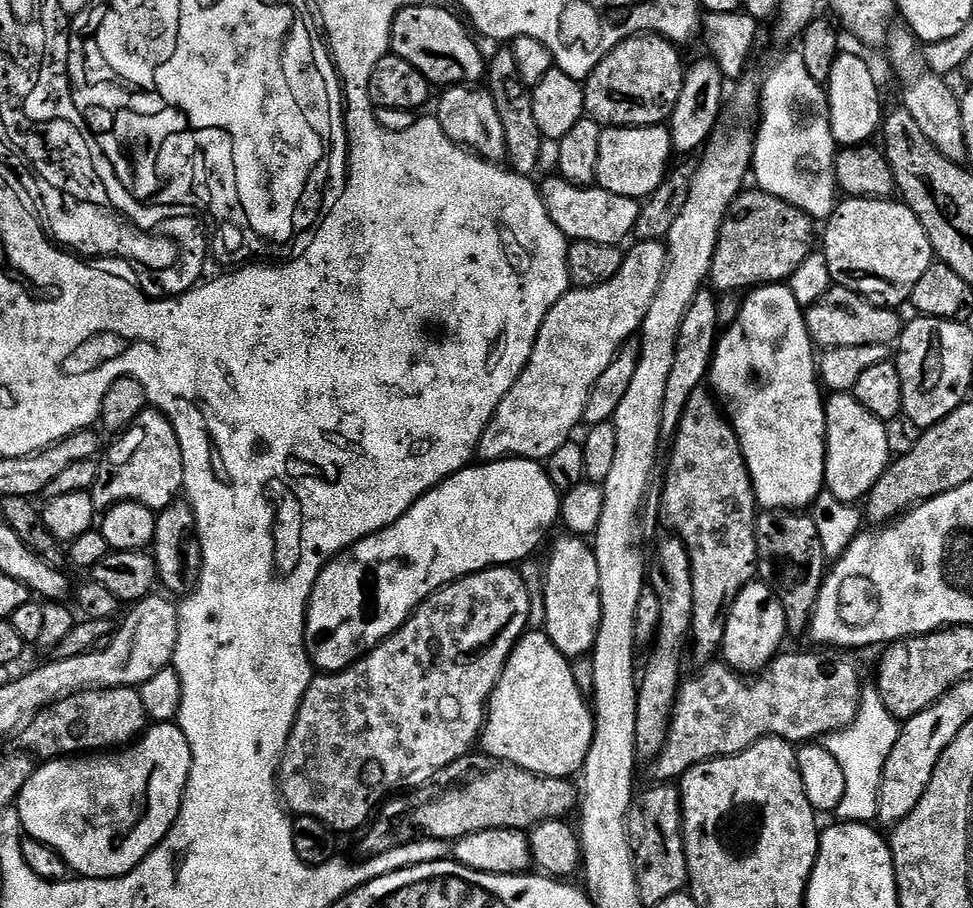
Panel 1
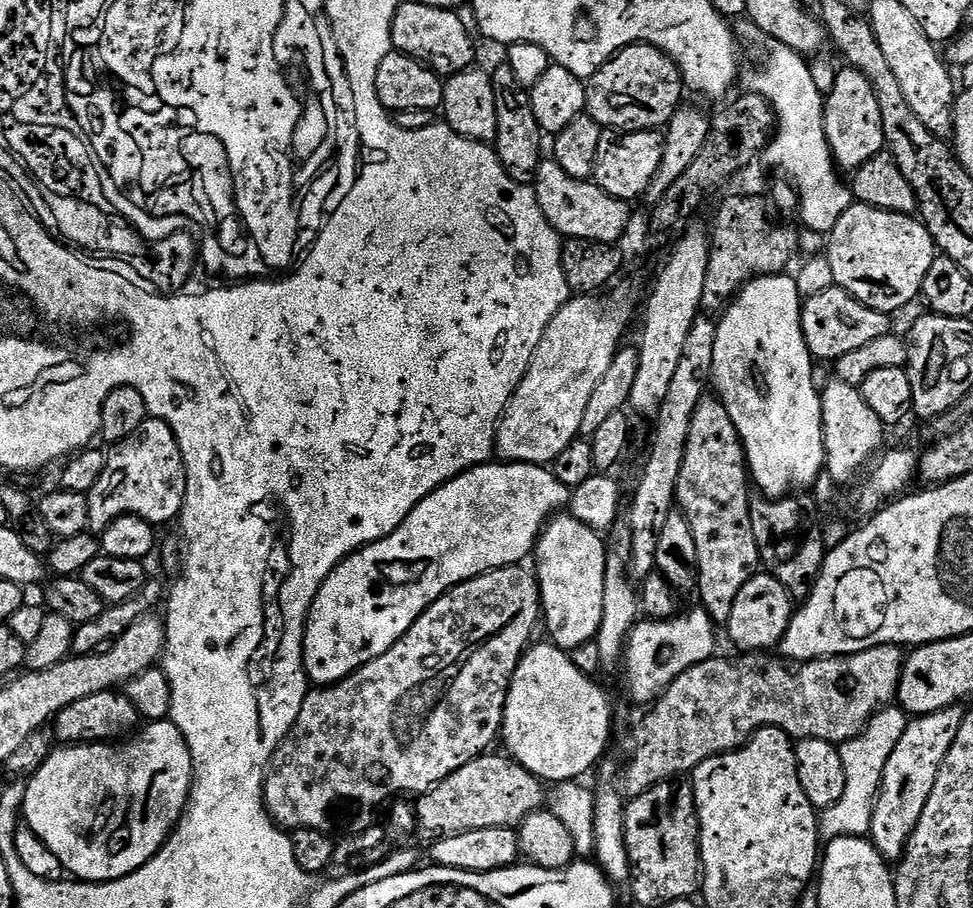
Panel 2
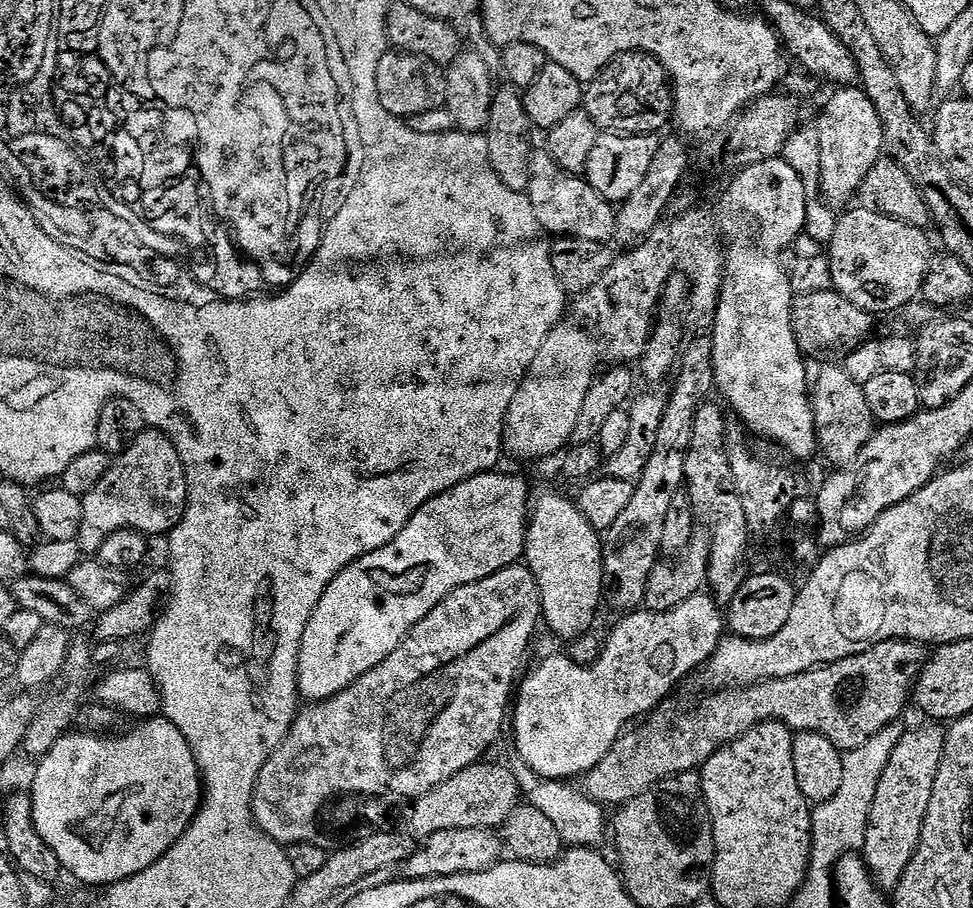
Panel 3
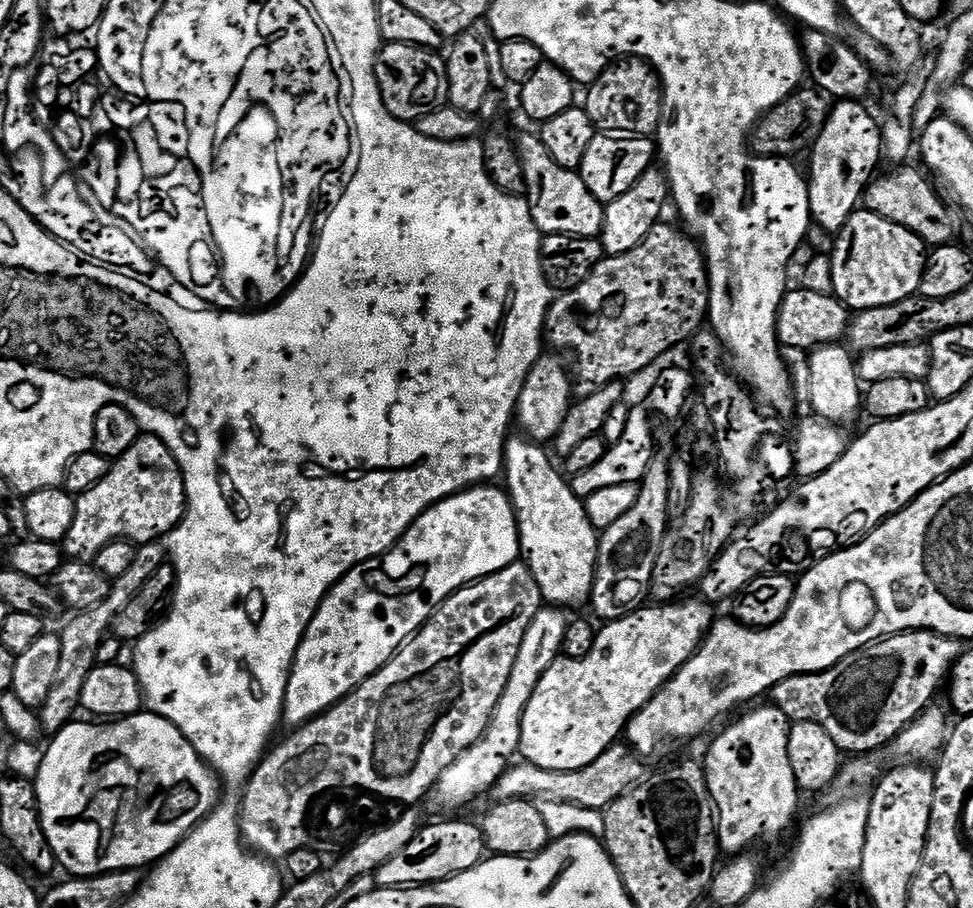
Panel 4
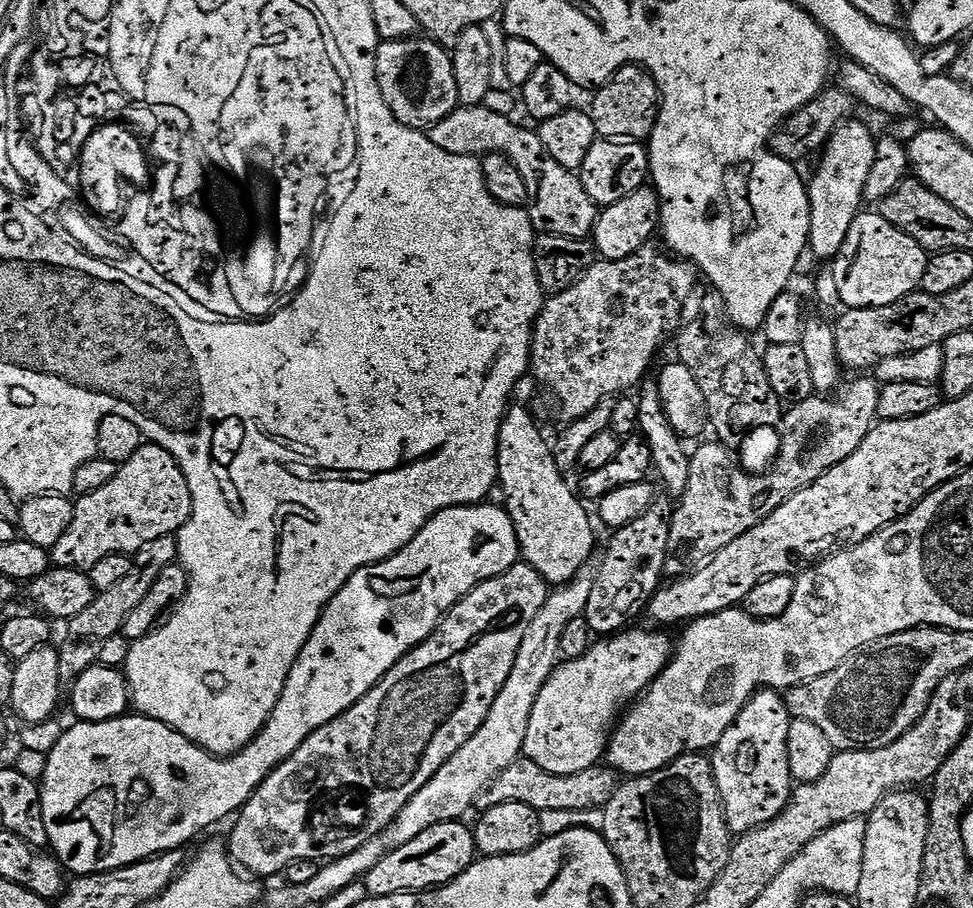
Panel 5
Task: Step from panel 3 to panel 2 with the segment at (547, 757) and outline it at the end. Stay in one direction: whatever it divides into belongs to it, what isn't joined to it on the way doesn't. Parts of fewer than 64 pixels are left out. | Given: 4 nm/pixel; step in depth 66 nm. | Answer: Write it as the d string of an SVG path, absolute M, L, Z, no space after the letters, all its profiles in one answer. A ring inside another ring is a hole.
M695 606L689 612L673 615L667 620L641 619L632 625L632 633L624 646L622 669L624 688L636 704L651 705L690 666L706 662L717 655L717 625L702 606ZM551 642L533 643L531 647L525 651L521 656L518 666L512 675L512 681L508 687L508 697L506 698L506 706L504 707L504 725L502 727L502 744L506 747L507 755L512 759L517 760L518 763L525 765L530 774L534 774L541 782L551 782L553 785L560 784L564 781L579 781L582 776L586 775L588 771L595 769L601 763L602 757L600 755L604 752L604 747L608 744L608 738L612 732L612 704L608 701L608 696L579 668L578 665L572 661L573 657L569 653L563 652Z

